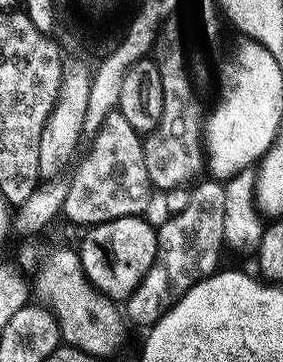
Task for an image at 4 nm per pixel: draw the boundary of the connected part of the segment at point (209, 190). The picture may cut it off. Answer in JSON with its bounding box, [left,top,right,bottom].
[125,178,226,326]

